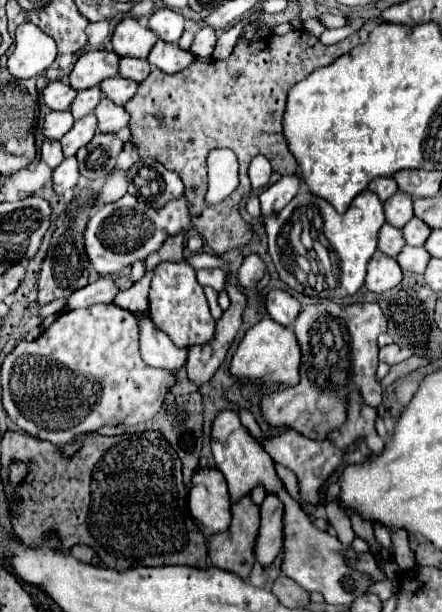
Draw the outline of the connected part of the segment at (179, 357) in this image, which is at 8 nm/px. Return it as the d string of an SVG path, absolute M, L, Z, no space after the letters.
M148 312L142 316L138 314L138 328L140 328L140 354L142 360L150 366L178 370L186 364L186 348L174 346L166 332L154 326Z

